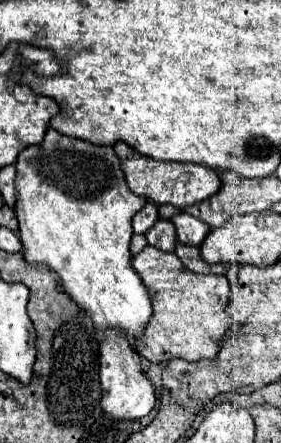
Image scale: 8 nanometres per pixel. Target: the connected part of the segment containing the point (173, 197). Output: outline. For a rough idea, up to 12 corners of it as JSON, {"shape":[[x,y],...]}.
{"shape":[[113,145],[135,195],[179,209],[221,187],[217,171]]}

